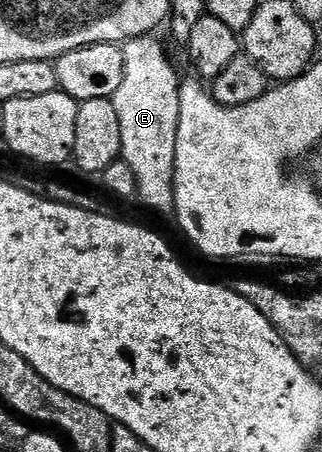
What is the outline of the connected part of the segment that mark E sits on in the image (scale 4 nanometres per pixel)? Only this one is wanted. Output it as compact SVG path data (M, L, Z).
M154 36L131 38L122 46L124 52L124 80L113 96L116 116L120 116L121 161L136 172L138 185L137 197L142 198L146 206L151 206L158 214L170 214L174 208L174 169L176 168L176 144L178 143L178 125L180 124L180 77L166 56L161 44Z

